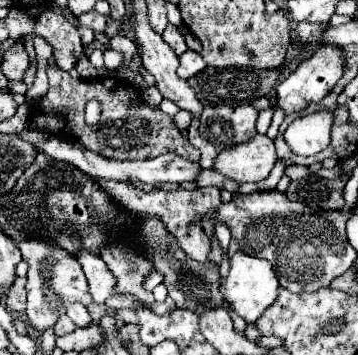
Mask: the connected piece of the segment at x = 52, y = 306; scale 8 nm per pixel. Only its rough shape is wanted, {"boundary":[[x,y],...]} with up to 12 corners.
{"boundary":[[49,240],[19,242],[27,318],[53,326],[67,302],[89,306],[79,262]]}

